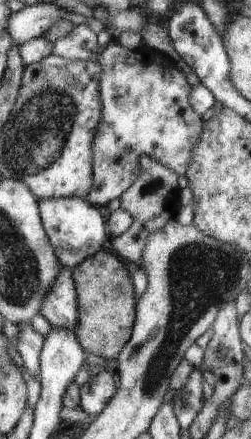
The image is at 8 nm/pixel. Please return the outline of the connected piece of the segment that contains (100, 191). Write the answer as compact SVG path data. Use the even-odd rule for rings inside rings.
M115 38L104 47L97 60L103 67L103 76L99 81L99 95L103 101L103 117L93 141L92 189L84 201L91 205L107 205L112 199L127 191L142 172L142 157L152 157L170 167L178 175L185 175L191 164L192 152L203 133L203 120L192 109L191 87L184 73L167 56L160 56L156 49L141 45L134 51L124 49Z

